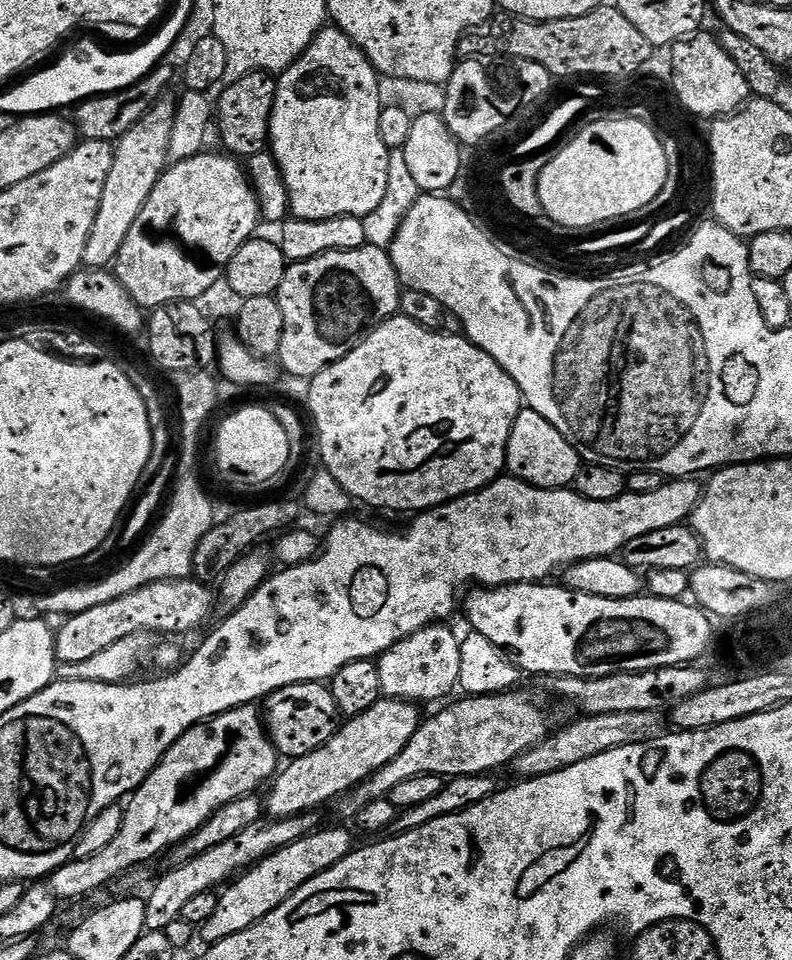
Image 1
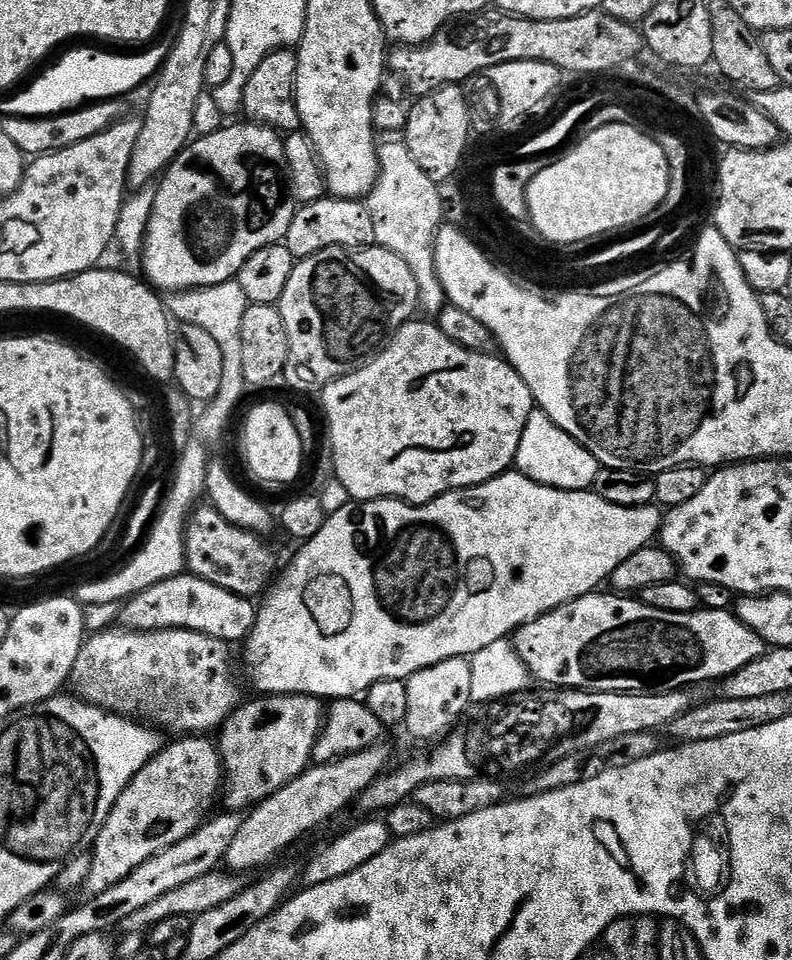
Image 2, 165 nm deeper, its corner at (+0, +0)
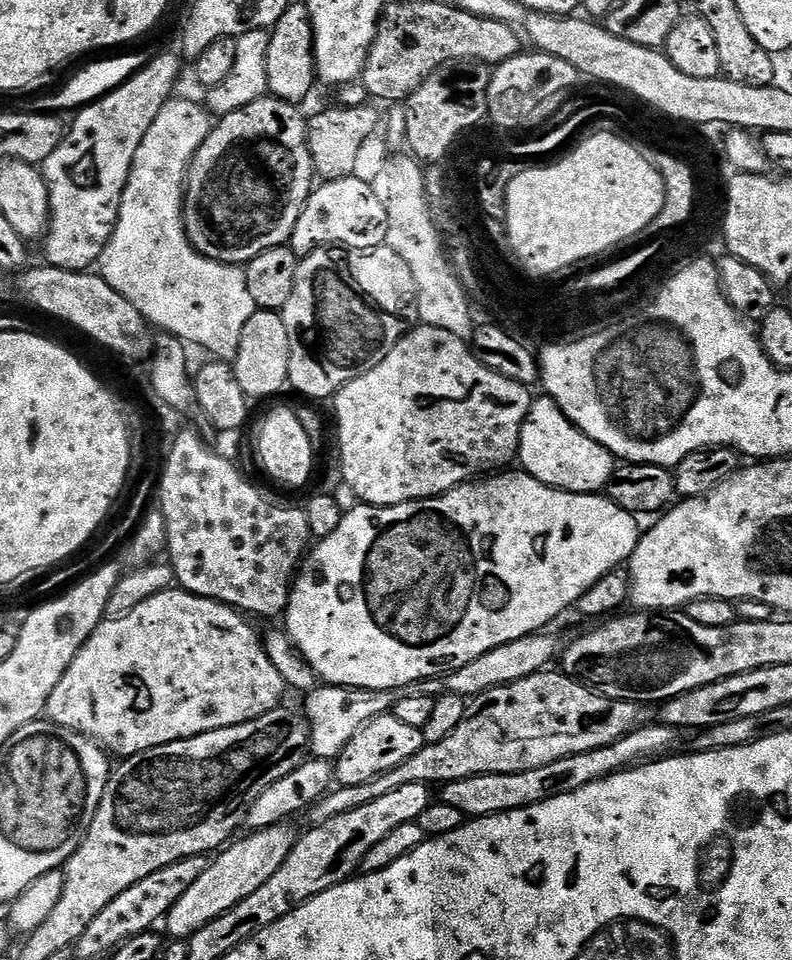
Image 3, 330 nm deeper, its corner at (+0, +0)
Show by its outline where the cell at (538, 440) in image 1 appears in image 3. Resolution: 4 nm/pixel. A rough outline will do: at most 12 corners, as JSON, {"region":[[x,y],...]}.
{"region":[[543,394],[518,464],[546,486],[603,493],[618,467]]}

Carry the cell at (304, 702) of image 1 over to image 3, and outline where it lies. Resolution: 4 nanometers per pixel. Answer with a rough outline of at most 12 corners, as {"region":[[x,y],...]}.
{"region":[[376,716],[334,761],[341,788],[362,786],[425,746],[424,730]]}

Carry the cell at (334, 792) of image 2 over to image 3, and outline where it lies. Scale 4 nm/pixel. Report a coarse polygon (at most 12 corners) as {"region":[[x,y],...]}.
{"region":[[285,822],[217,851],[168,911],[187,940],[250,898],[286,862],[298,832]]}

